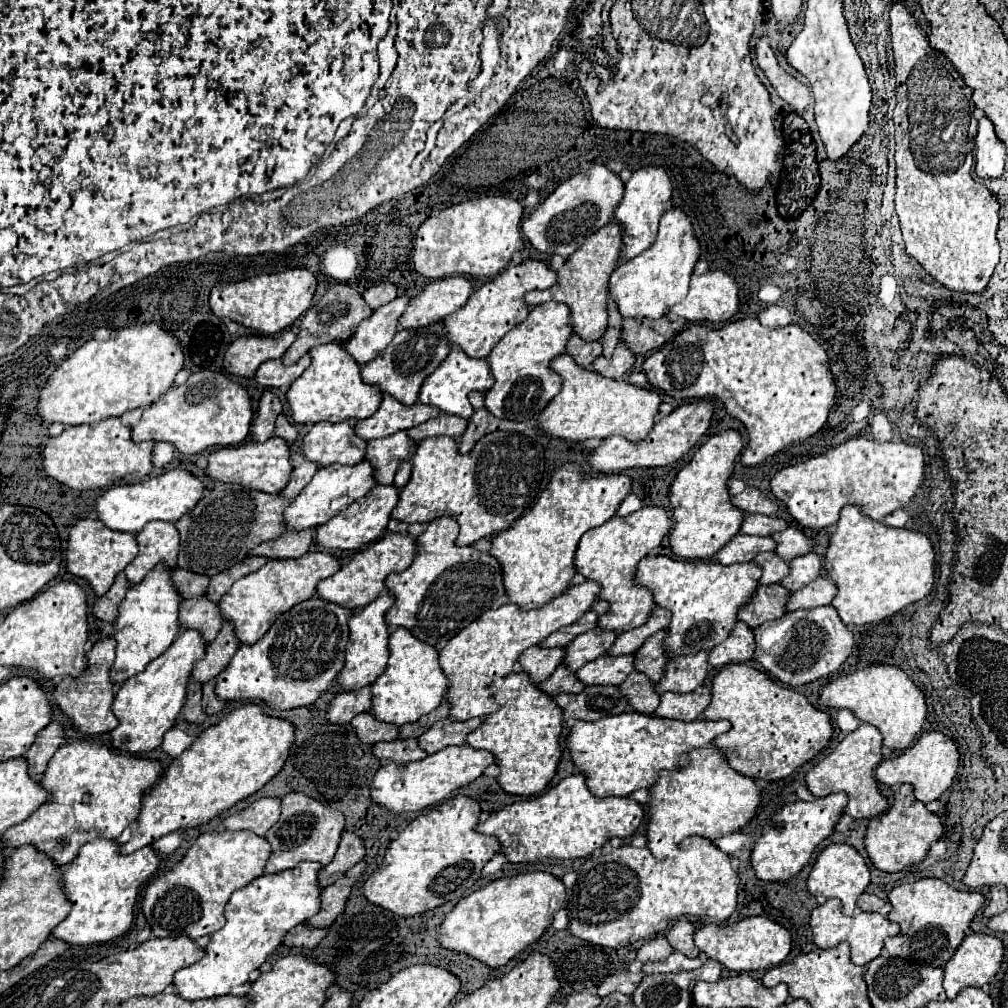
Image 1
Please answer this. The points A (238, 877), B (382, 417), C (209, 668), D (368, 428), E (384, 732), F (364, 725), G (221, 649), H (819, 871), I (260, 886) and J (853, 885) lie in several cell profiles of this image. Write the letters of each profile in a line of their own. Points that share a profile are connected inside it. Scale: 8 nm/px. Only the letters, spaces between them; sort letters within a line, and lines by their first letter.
A
B D
C G
E F
H J
I

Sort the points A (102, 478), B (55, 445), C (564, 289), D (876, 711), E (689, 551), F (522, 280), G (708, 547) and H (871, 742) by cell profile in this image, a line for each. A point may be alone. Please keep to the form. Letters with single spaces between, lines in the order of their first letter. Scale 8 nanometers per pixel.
A B
C
D
E G
F
H

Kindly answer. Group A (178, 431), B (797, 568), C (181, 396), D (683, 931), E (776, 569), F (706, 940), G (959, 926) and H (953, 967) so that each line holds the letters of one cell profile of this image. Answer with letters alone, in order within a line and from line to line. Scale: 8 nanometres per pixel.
A C
B
D
E
F
G
H

